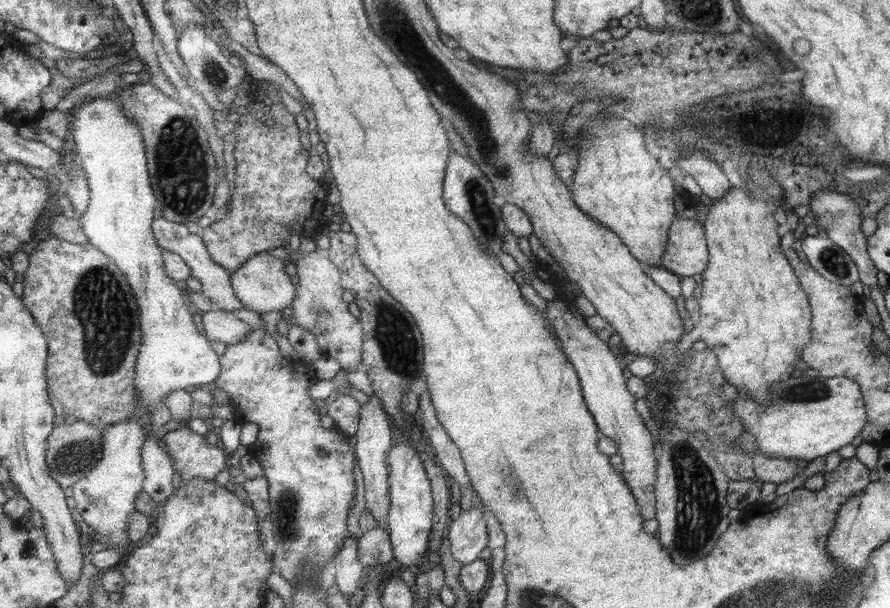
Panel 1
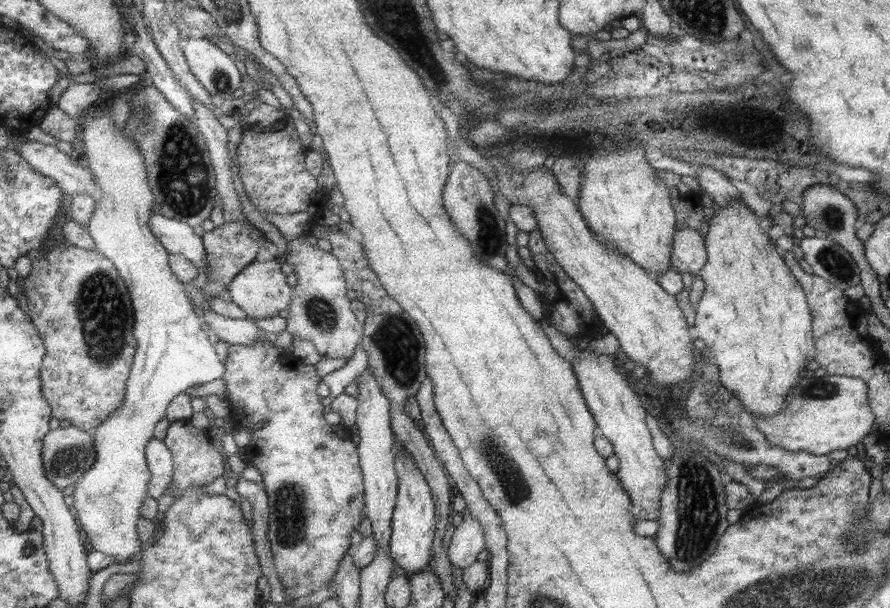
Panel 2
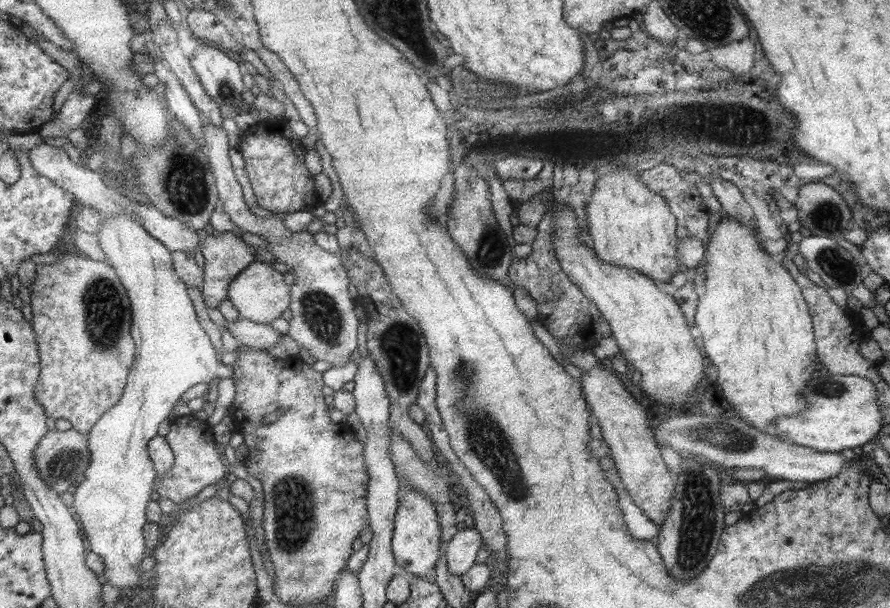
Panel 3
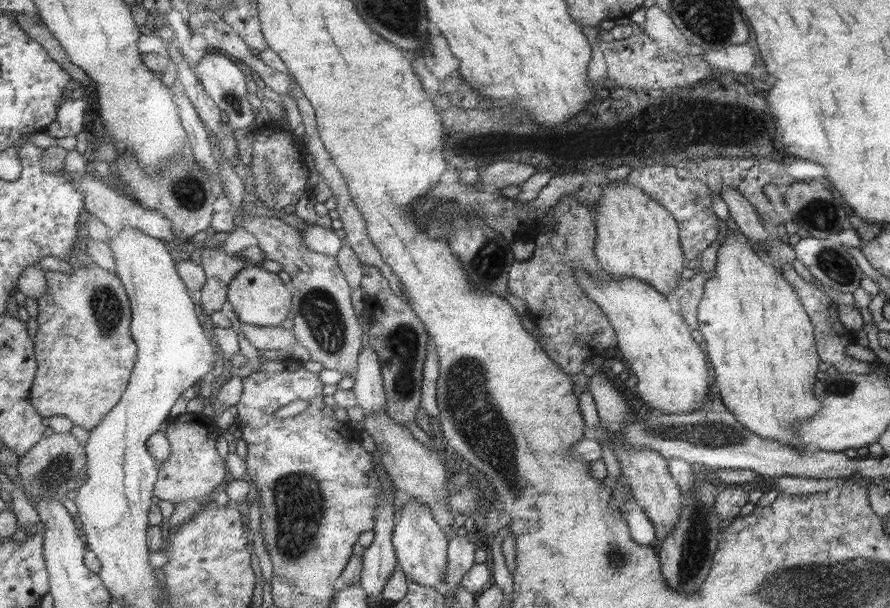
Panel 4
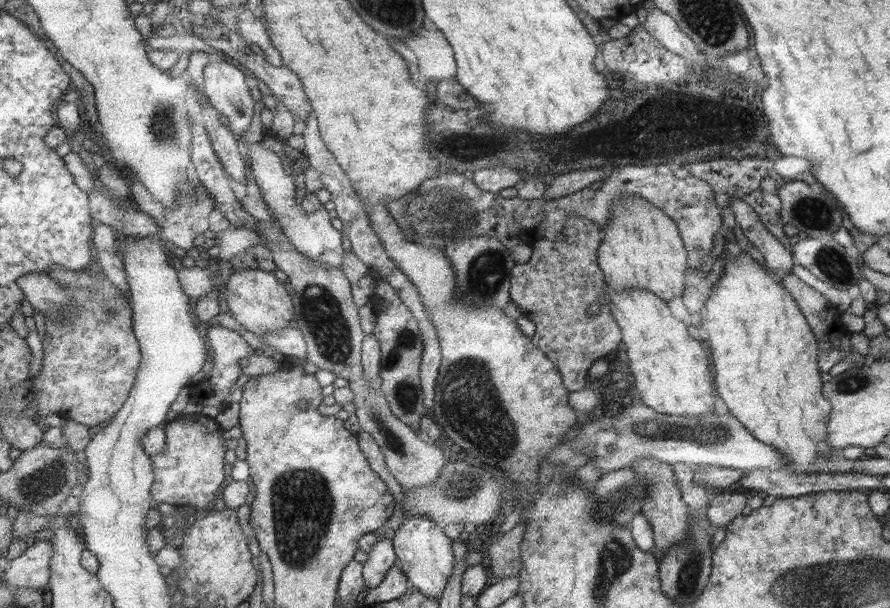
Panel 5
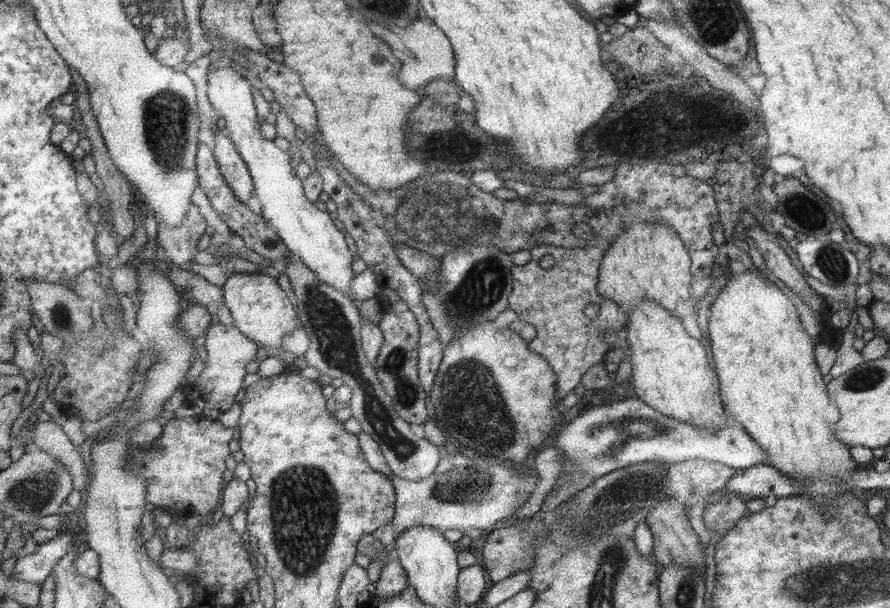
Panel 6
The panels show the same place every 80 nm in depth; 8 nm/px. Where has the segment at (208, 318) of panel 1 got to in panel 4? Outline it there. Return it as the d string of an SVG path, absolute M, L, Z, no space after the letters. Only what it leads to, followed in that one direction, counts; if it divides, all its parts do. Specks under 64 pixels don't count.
M241 323L244 337L257 350L291 352L293 360L302 364L309 360L308 350L295 338L293 331L281 327L255 327Z

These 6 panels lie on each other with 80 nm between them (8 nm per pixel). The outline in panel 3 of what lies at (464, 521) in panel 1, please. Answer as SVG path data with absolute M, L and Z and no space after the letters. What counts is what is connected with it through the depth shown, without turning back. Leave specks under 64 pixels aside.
M472 525L454 534L445 546L446 567L449 573L460 577L475 564L476 553L483 546L480 532Z

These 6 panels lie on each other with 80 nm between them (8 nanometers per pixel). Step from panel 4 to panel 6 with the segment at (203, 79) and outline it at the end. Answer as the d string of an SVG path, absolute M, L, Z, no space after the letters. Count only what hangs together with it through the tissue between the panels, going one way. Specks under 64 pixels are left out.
M235 66L213 69L208 73L208 100L218 116L225 120L228 137L235 143L248 165L255 186L253 192L260 202L260 215L275 228L276 235L285 243L288 252L299 257L317 279L353 298L349 288L353 280L353 256L347 250L343 234L333 226L327 211L317 210L303 196L301 180L297 180L289 164L290 156L277 150L271 140L263 140L255 116L255 106L251 102L249 85L245 82L245 77L238 74Z

